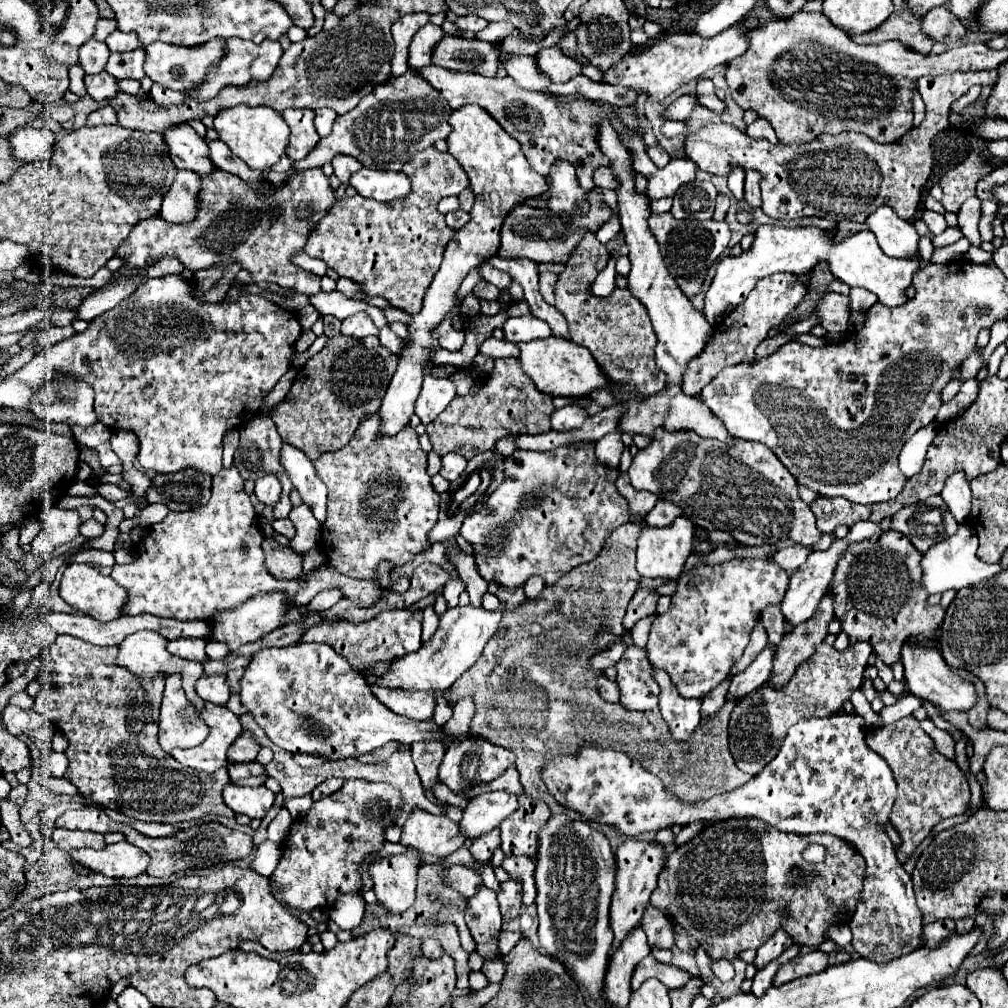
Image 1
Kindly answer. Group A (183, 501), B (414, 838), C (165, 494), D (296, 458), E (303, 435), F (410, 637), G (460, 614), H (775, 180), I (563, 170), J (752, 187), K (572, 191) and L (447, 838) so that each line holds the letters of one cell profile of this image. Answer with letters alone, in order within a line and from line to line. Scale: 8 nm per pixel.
A C
B L
D
E
F
G
H
I K
J

